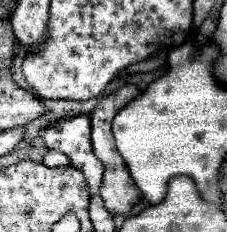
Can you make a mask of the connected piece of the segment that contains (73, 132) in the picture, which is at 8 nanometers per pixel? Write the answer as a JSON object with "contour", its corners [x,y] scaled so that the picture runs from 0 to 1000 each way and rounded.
{"contour":[[[357,487],[330,504],[251,513],[242,530],[189,547],[172,565],[172,591],[216,651],[286,659],[313,685],[322,720],[366,737],[401,841],[436,832],[463,720],[401,642],[392,496]]]}

